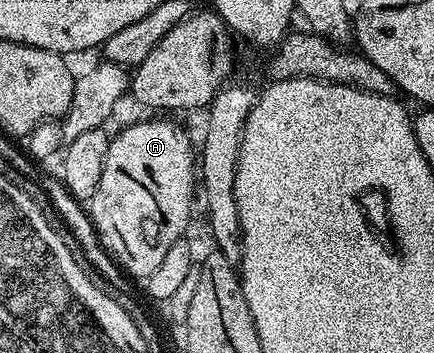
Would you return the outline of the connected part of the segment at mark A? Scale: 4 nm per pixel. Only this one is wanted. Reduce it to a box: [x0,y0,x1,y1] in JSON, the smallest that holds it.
[87,117,195,281]

